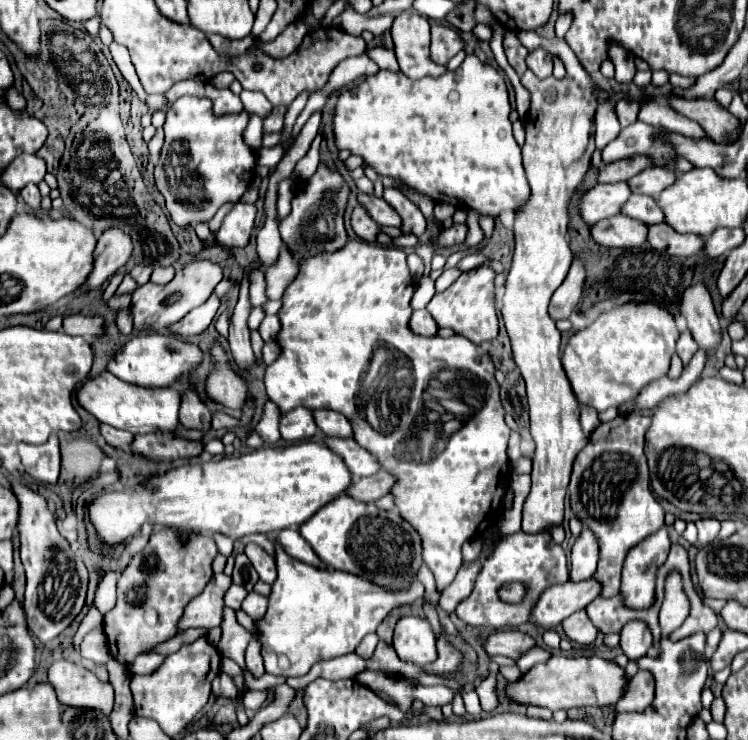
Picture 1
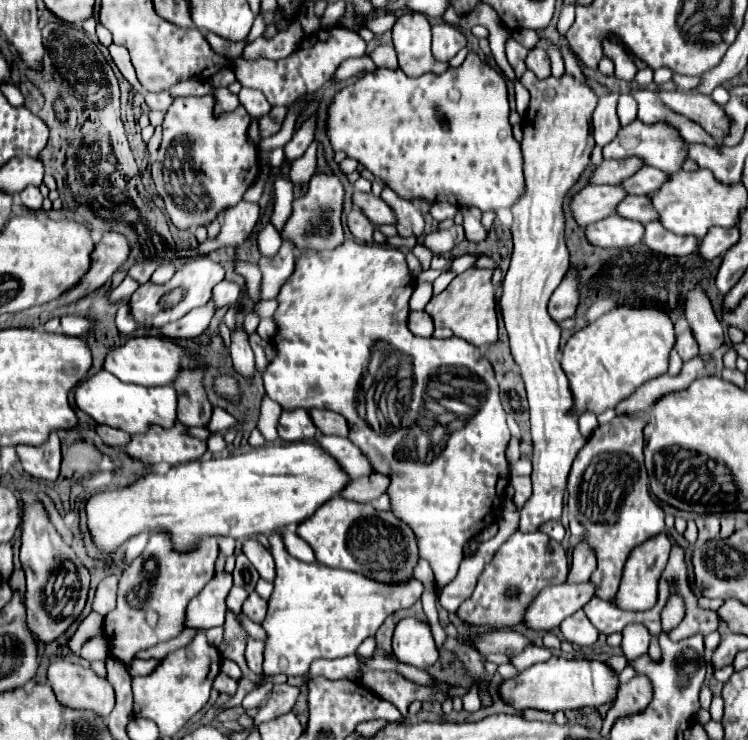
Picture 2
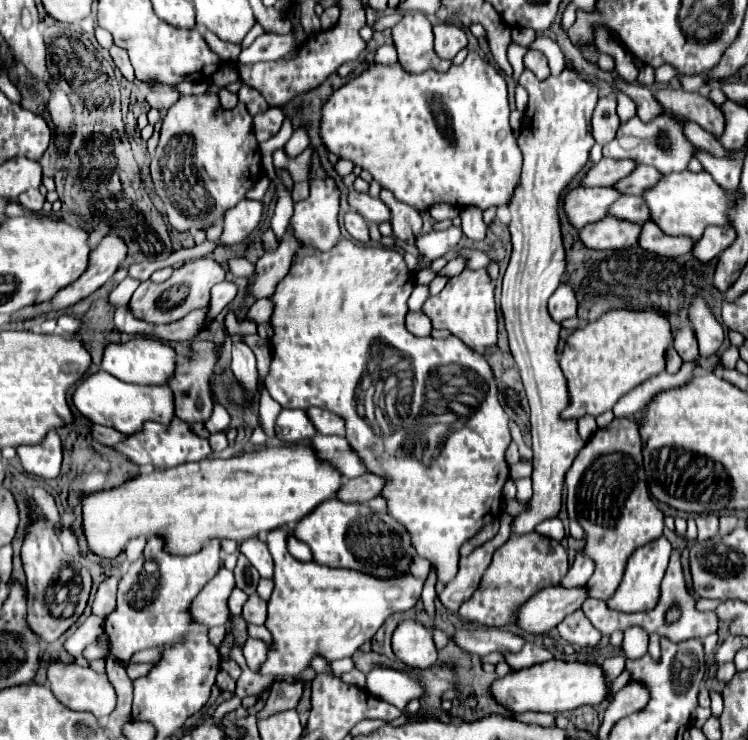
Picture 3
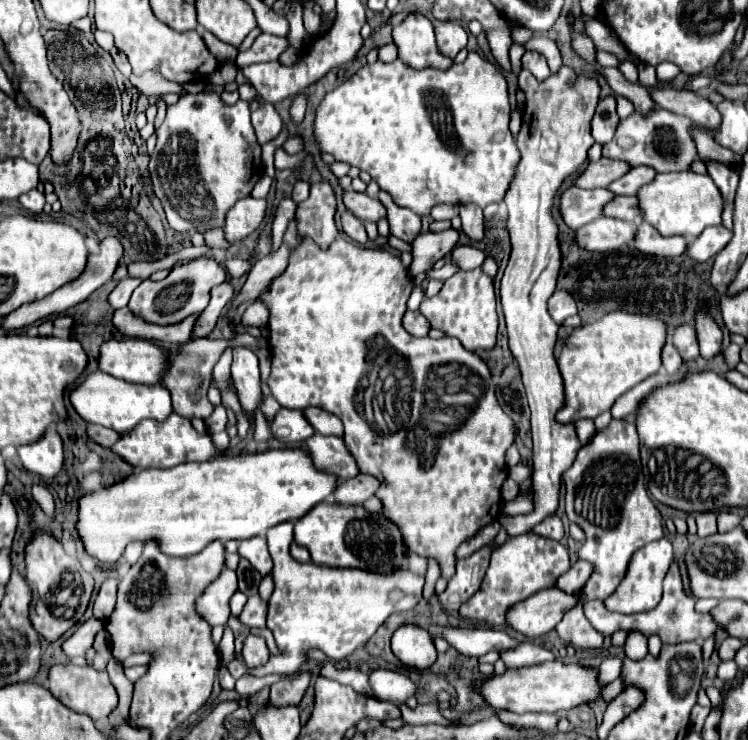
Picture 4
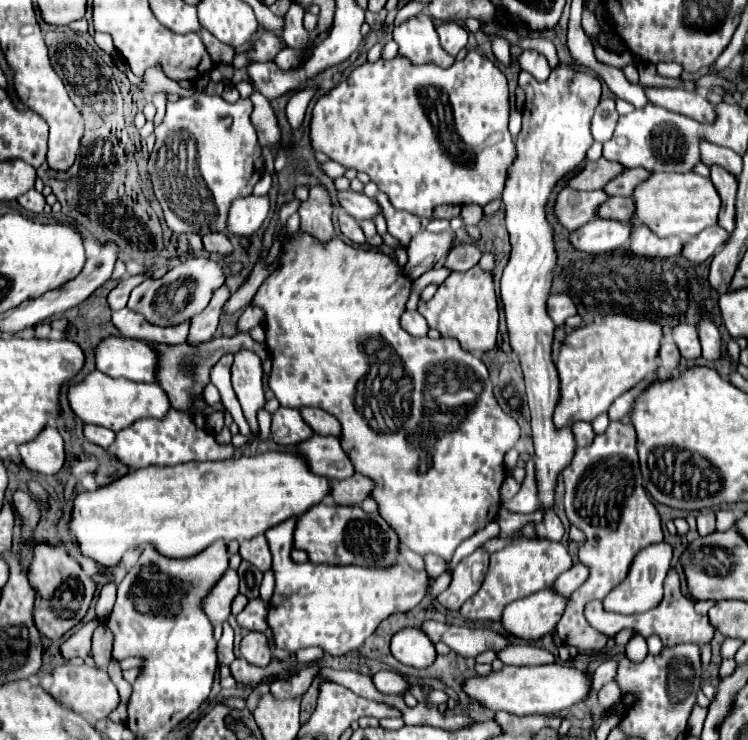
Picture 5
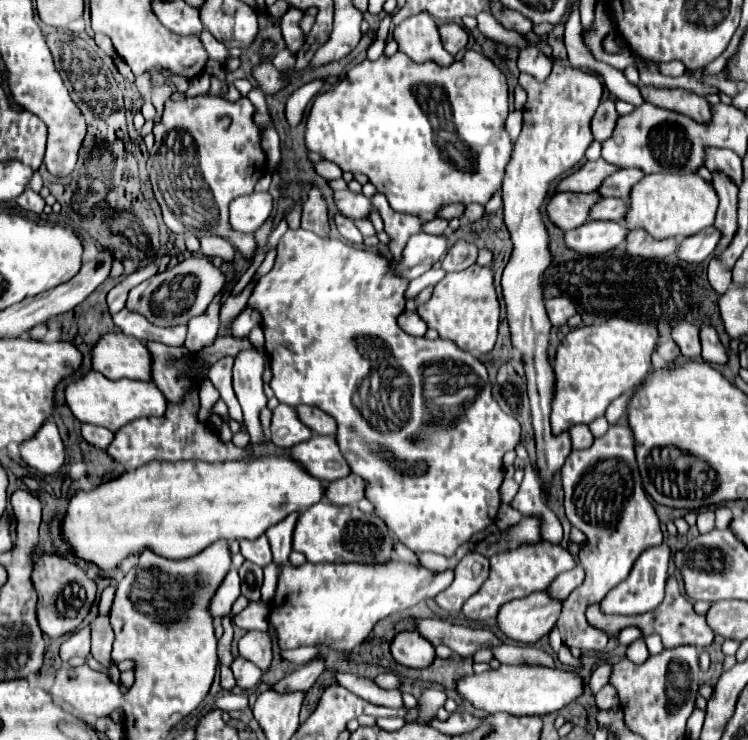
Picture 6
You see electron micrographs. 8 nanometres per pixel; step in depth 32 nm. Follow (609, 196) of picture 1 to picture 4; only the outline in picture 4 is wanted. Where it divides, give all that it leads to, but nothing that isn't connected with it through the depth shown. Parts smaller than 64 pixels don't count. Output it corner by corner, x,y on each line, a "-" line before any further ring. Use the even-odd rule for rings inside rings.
572,186
560,196
560,216
570,230
576,230
598,218
602,214
602,206
612,198
612,192
608,192
606,188
580,190

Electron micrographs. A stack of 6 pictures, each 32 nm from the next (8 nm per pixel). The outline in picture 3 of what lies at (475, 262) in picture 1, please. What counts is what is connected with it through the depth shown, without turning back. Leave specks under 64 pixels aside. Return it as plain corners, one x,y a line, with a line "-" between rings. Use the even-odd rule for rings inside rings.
452,258
440,272
436,272
436,276
446,276
452,278
456,274
460,274
464,270
464,258

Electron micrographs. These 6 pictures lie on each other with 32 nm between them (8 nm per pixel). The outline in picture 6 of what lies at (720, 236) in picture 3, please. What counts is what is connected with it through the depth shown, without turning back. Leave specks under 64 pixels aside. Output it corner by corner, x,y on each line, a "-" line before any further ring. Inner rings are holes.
714,226
704,228
698,234
684,238
678,244
676,258
684,262
704,262
714,252
718,240
720,240
720,232
716,232

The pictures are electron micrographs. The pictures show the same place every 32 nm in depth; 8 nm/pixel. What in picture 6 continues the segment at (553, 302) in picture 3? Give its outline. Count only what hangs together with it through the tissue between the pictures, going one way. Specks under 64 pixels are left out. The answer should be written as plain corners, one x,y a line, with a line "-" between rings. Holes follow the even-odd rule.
560,296
560,298
546,300
546,312
548,312
552,326
564,326
568,322
568,318
572,318
576,314
576,308
570,298

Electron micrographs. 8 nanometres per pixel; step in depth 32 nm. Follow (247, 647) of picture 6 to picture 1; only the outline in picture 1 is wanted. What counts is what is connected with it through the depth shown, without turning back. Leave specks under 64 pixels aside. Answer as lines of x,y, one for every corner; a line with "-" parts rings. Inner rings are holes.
252,638
248,648
246,648
246,668
252,672
254,678
260,678
264,674
264,666
262,666
262,644
260,640

